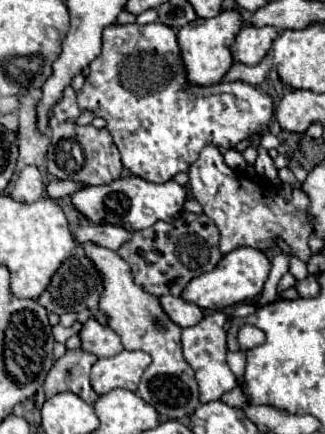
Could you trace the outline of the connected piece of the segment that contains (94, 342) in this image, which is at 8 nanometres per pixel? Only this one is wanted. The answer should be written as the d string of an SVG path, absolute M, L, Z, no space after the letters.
M96 319L86 321L86 325L80 331L80 339L82 339L82 349L86 353L96 355L98 359L112 357L124 349L120 337L110 327L100 325Z

